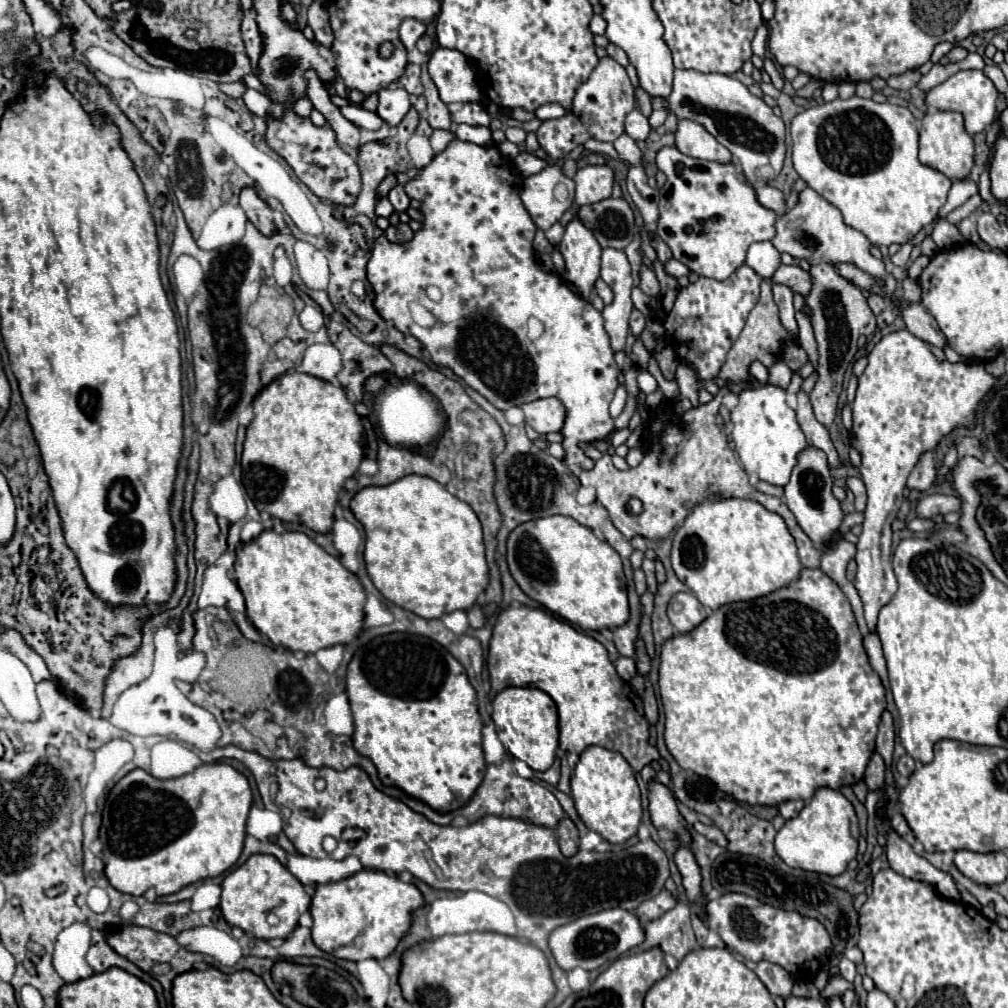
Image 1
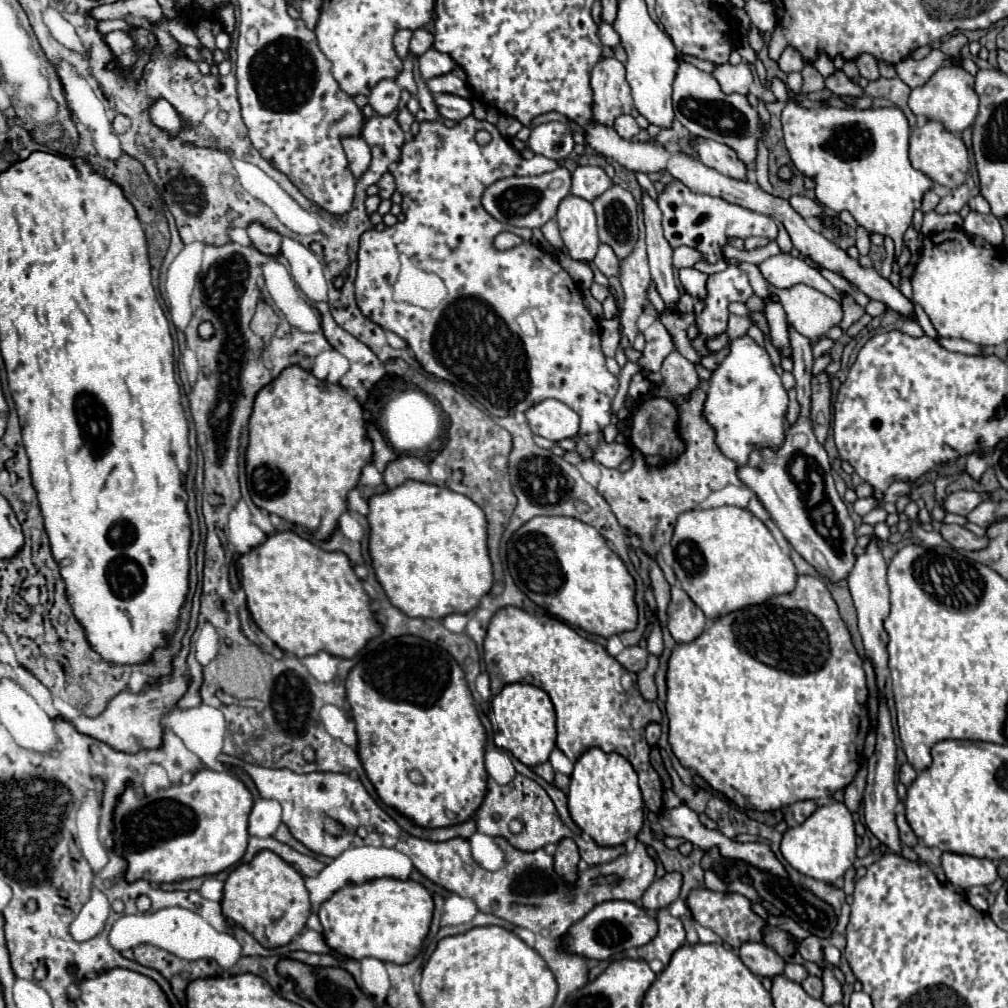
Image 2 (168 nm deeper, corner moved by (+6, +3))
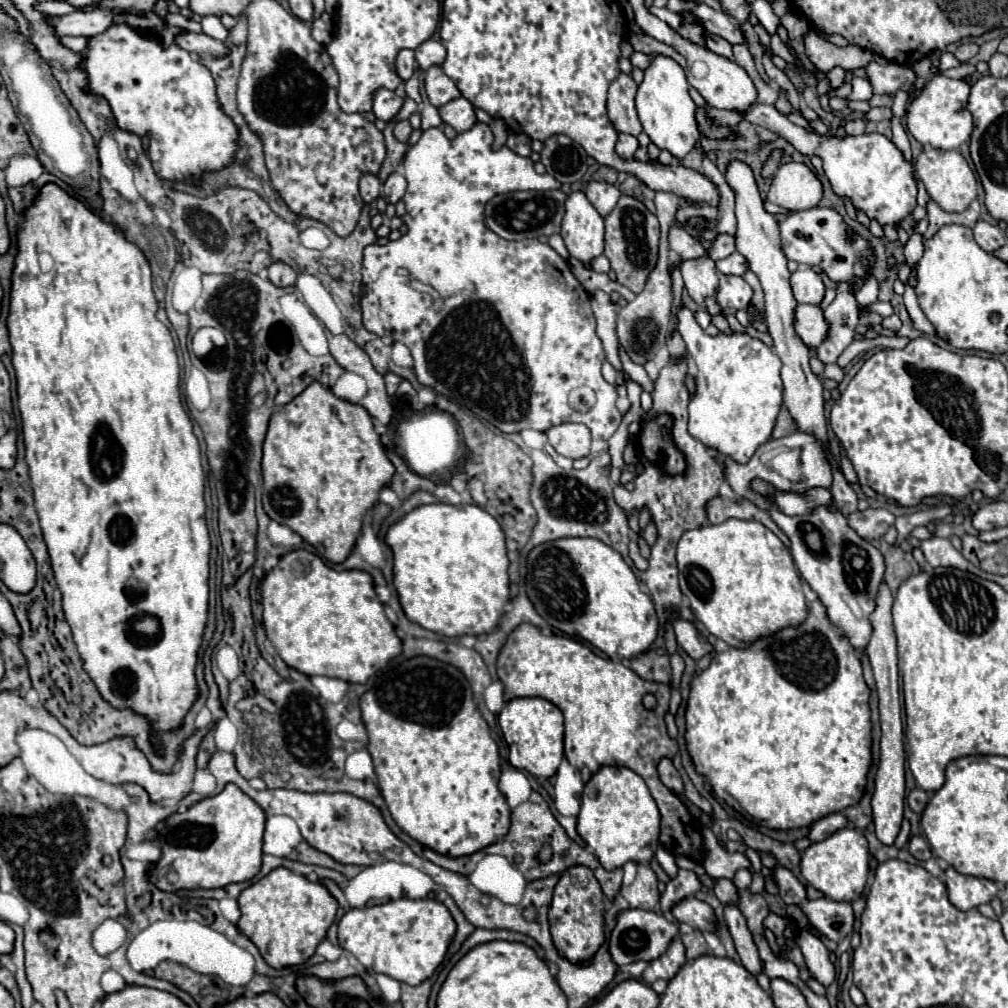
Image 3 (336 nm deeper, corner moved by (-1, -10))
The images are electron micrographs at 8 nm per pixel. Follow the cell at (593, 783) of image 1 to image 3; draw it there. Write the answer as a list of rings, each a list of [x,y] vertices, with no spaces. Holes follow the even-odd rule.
[[[601,767],[585,783],[577,833],[609,871],[623,867],[627,861],[649,863],[659,845],[659,811],[645,781],[627,767]]]

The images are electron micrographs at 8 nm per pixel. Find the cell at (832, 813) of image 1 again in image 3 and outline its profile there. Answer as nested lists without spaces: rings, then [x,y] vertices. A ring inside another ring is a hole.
[[[843,827],[833,835],[829,835],[825,841],[811,843],[799,861],[799,869],[801,875],[825,897],[833,901],[853,901],[863,893],[867,883],[867,873],[869,873],[867,839],[857,829]]]

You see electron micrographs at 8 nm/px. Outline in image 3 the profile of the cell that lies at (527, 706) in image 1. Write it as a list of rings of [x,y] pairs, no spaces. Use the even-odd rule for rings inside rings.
[[[541,697],[511,699],[497,716],[505,741],[509,747],[509,762],[533,777],[553,777],[563,761],[563,715],[561,711]]]

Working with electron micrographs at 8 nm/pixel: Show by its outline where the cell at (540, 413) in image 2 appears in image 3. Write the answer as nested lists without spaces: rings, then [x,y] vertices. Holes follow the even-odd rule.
[[[561,423],[545,431],[545,435],[559,455],[565,455],[571,459],[581,459],[589,455],[591,433],[581,423]]]

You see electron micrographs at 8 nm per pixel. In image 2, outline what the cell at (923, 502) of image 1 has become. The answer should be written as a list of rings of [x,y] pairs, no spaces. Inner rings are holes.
[[[954,492],[944,500],[944,506],[952,514],[968,516],[984,500],[988,500],[986,492]]]

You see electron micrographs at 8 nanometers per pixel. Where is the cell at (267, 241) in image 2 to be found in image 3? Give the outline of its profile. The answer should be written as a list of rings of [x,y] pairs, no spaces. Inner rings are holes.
[[[275,261],[267,267],[267,275],[271,279],[271,283],[279,285],[279,287],[287,287],[287,285],[293,285],[295,283],[295,277],[297,273],[283,261]]]

